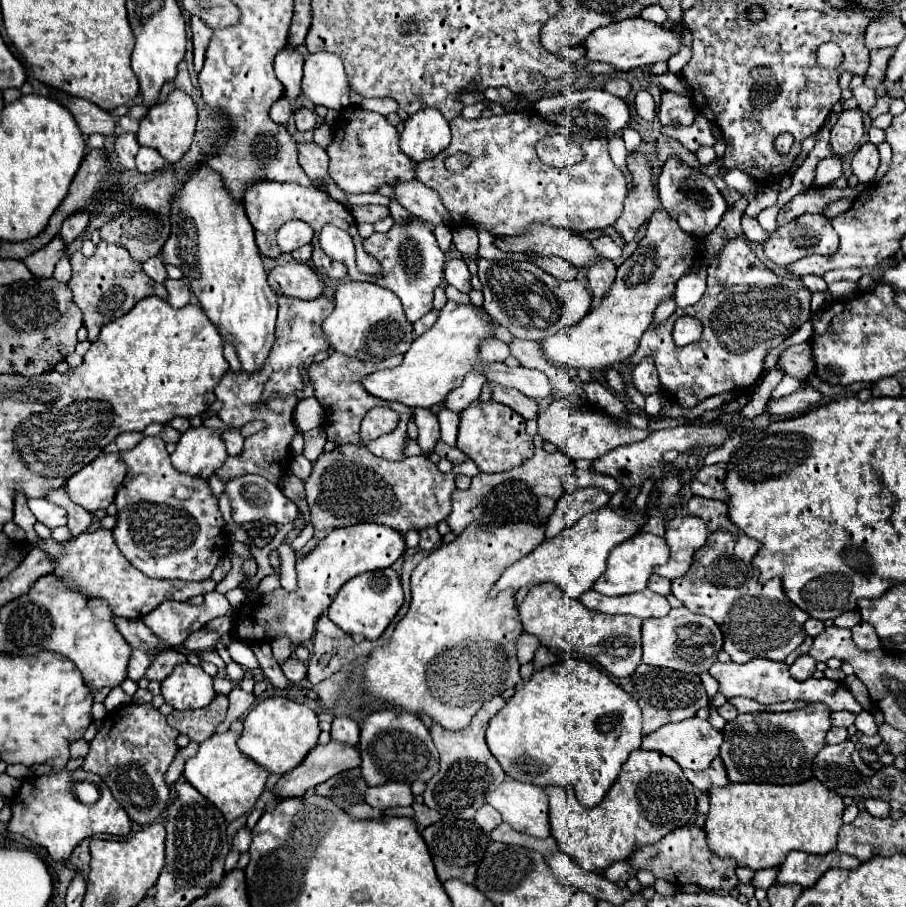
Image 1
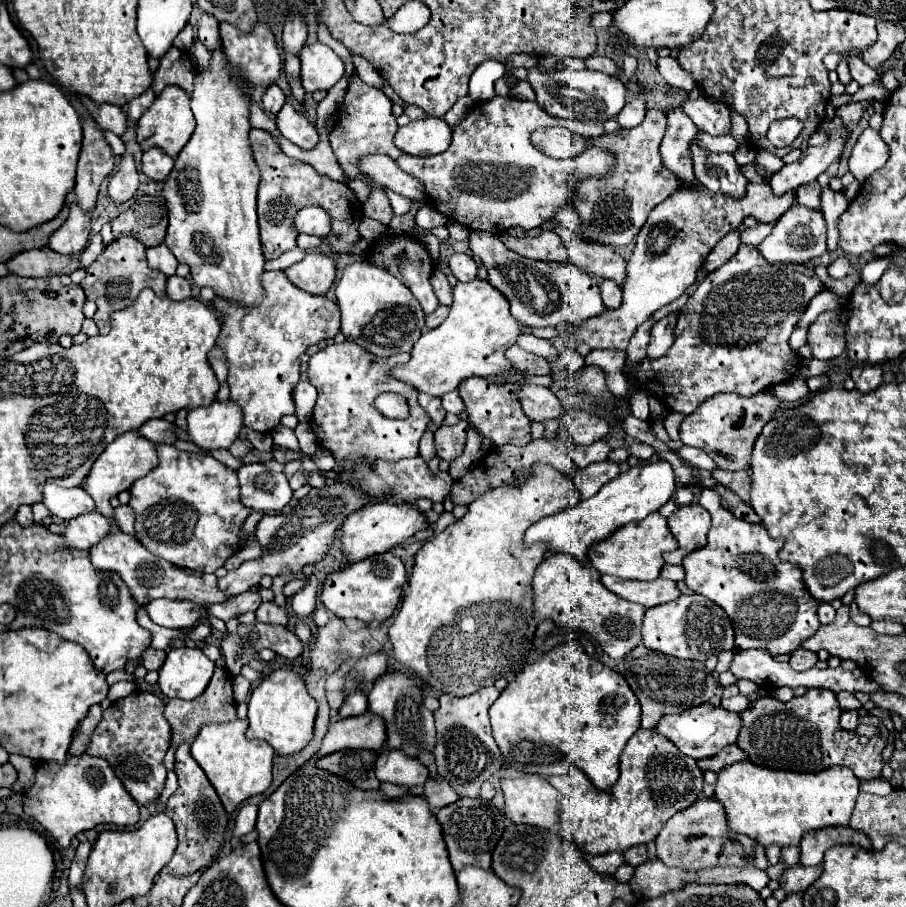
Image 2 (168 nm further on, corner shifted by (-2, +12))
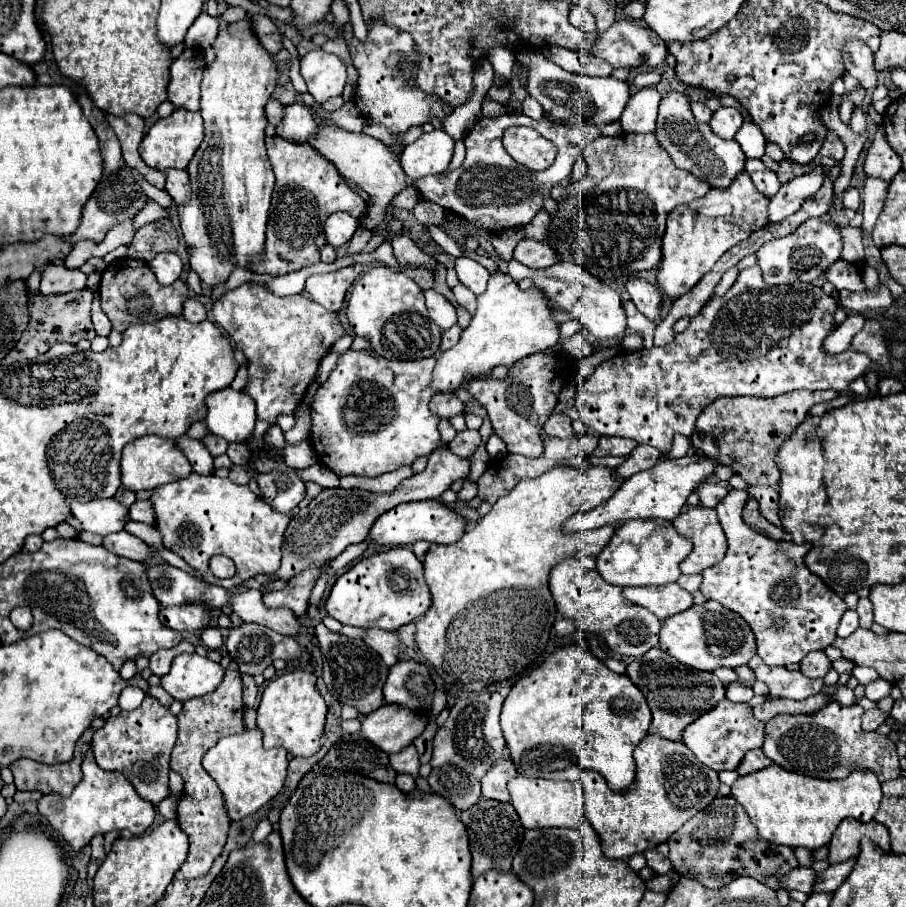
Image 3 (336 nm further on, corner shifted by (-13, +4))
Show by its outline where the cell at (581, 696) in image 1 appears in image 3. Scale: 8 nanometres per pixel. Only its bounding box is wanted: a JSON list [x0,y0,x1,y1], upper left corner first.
[500,644,650,790]

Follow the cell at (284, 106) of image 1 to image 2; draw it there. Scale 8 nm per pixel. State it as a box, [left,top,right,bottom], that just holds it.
[263,84,285,114]

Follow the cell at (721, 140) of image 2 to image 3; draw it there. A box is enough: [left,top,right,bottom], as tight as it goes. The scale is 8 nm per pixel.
[746,158,780,198]

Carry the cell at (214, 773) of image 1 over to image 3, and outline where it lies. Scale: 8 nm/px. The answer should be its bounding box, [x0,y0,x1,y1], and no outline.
[204,728,288,820]

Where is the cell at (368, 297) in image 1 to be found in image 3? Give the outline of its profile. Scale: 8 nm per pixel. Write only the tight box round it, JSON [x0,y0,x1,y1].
[346,266,442,360]

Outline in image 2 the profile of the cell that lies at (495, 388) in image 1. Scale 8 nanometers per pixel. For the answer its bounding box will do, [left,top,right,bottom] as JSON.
[519,386,563,422]

